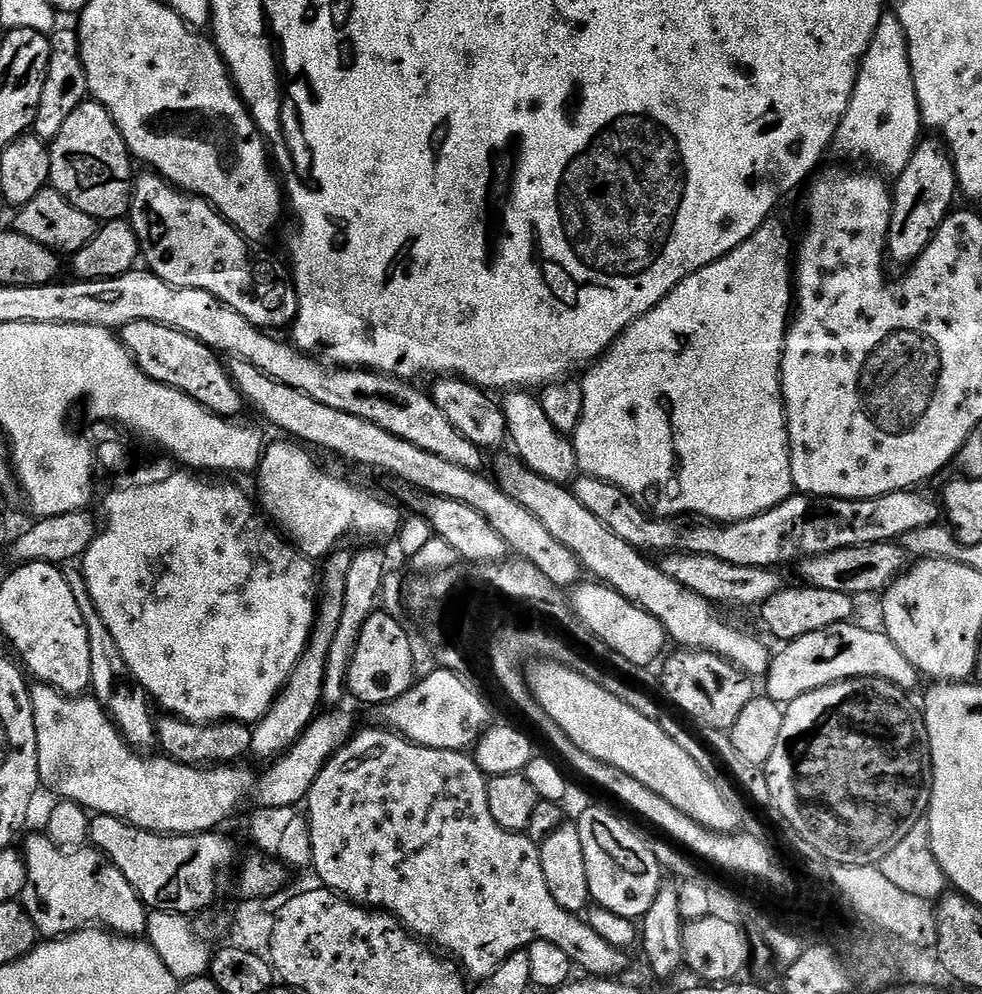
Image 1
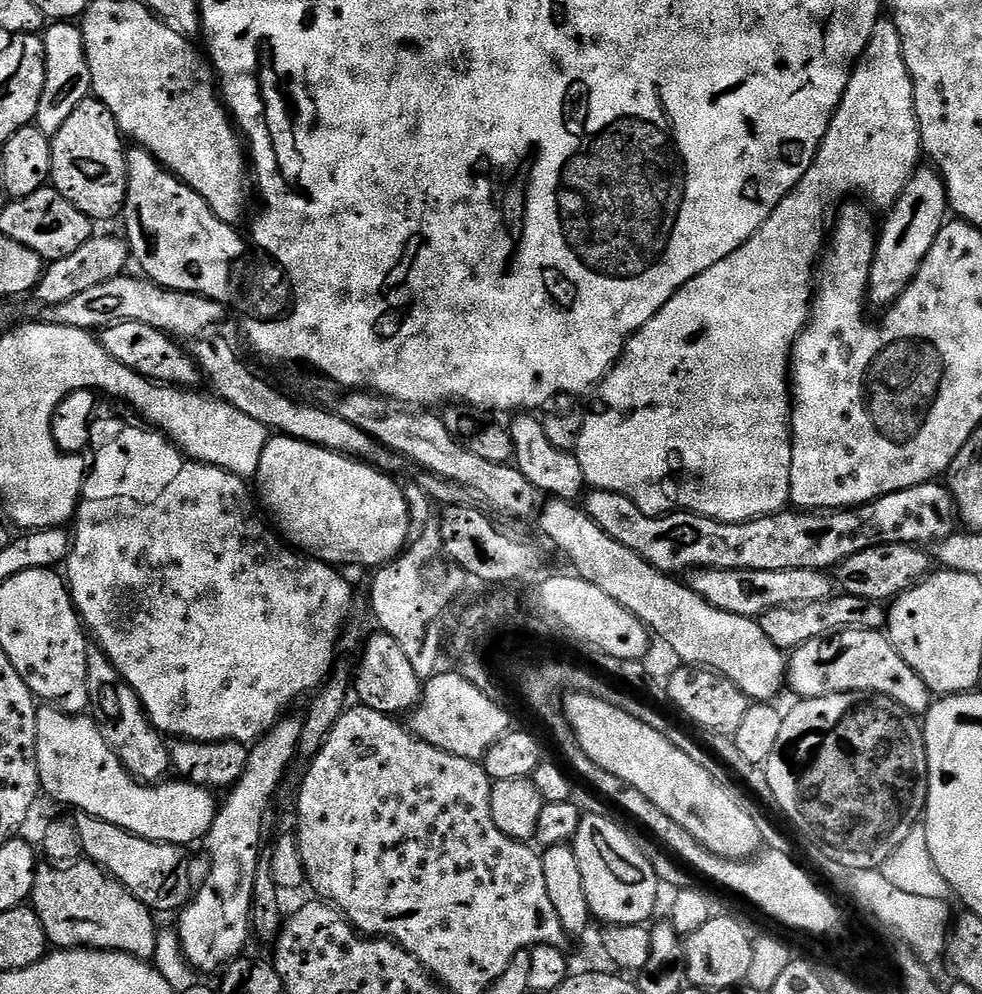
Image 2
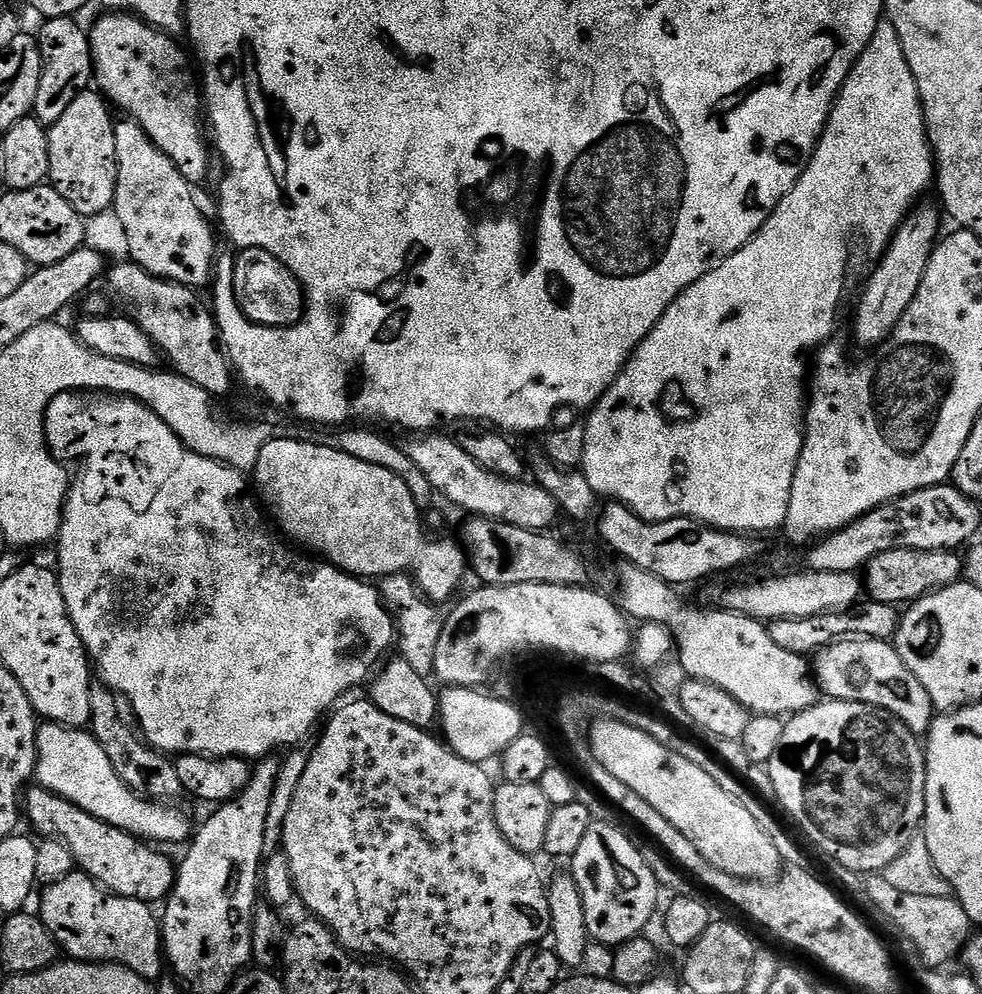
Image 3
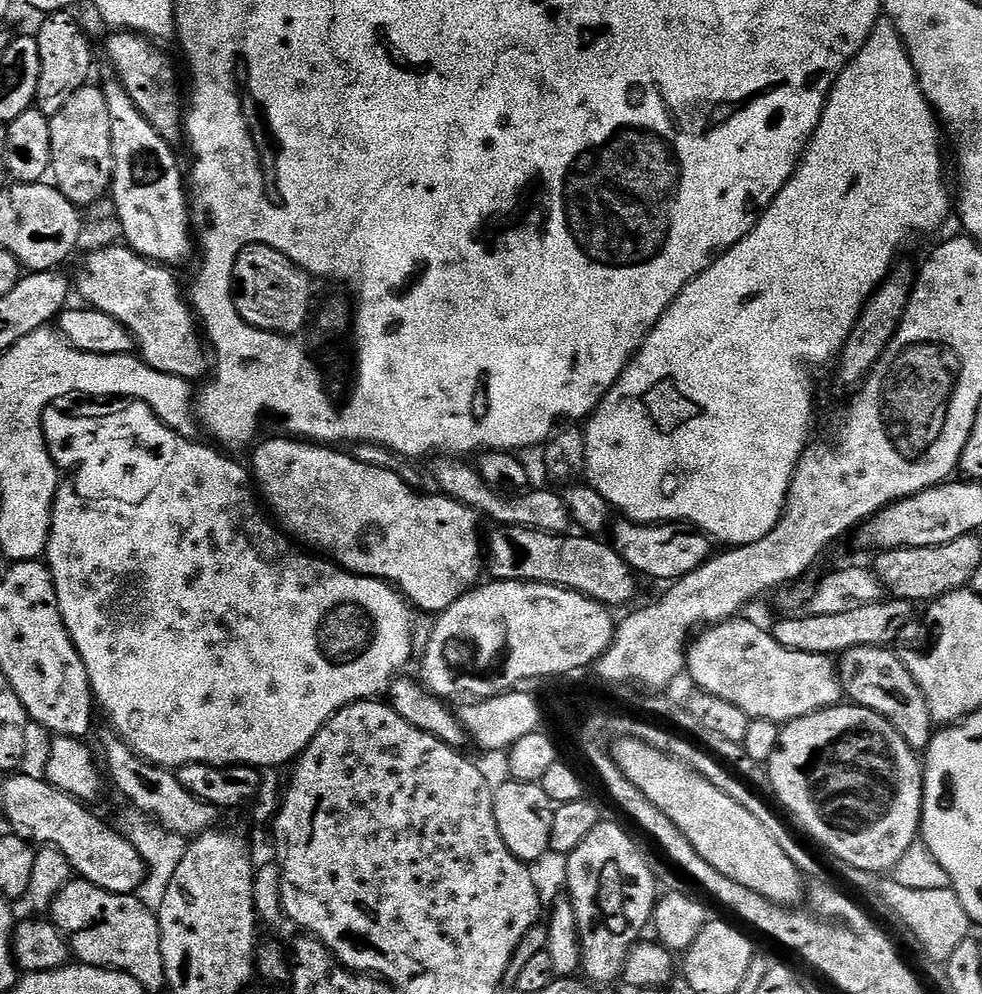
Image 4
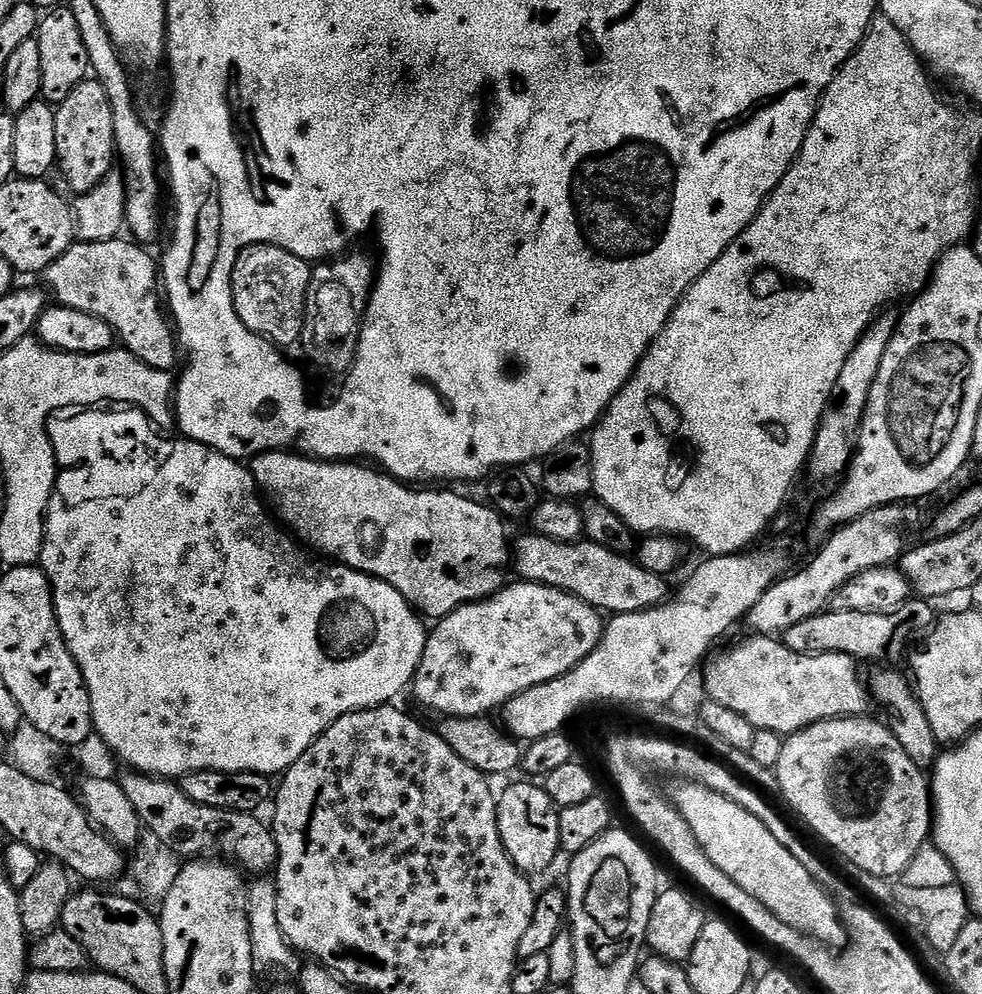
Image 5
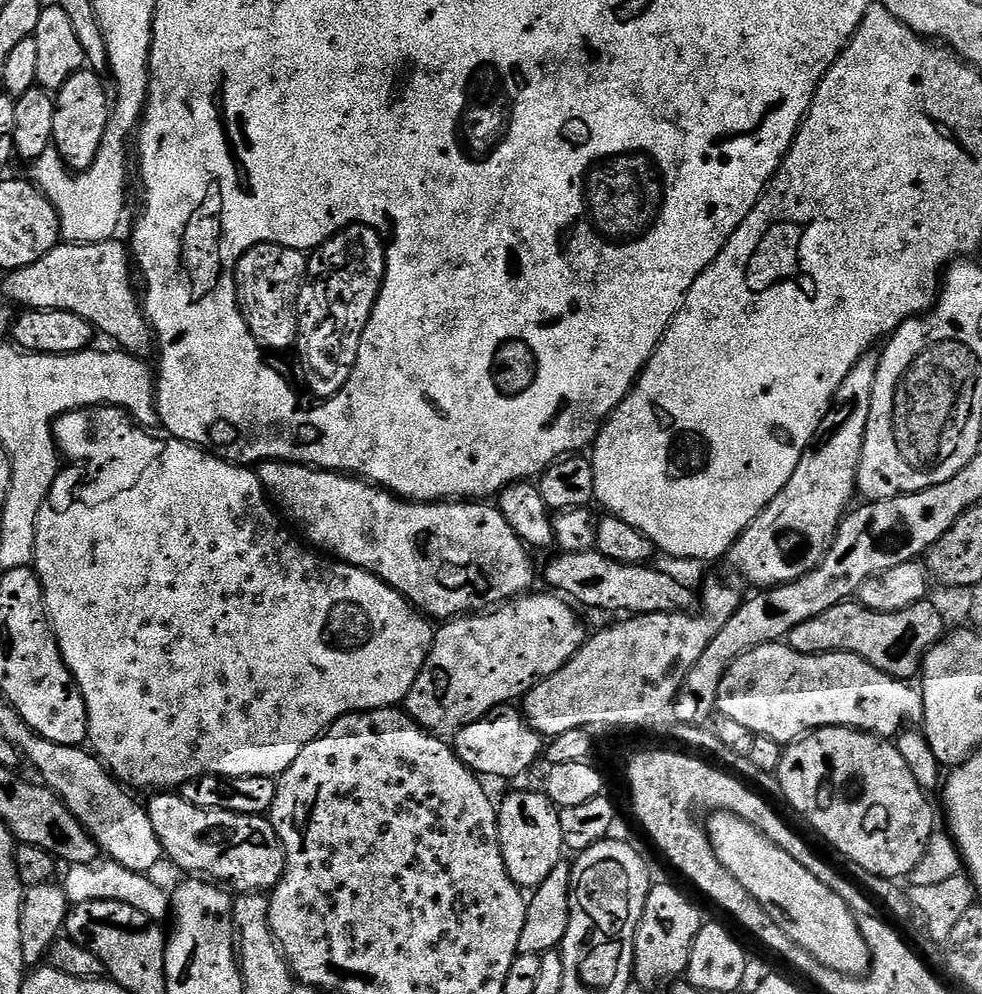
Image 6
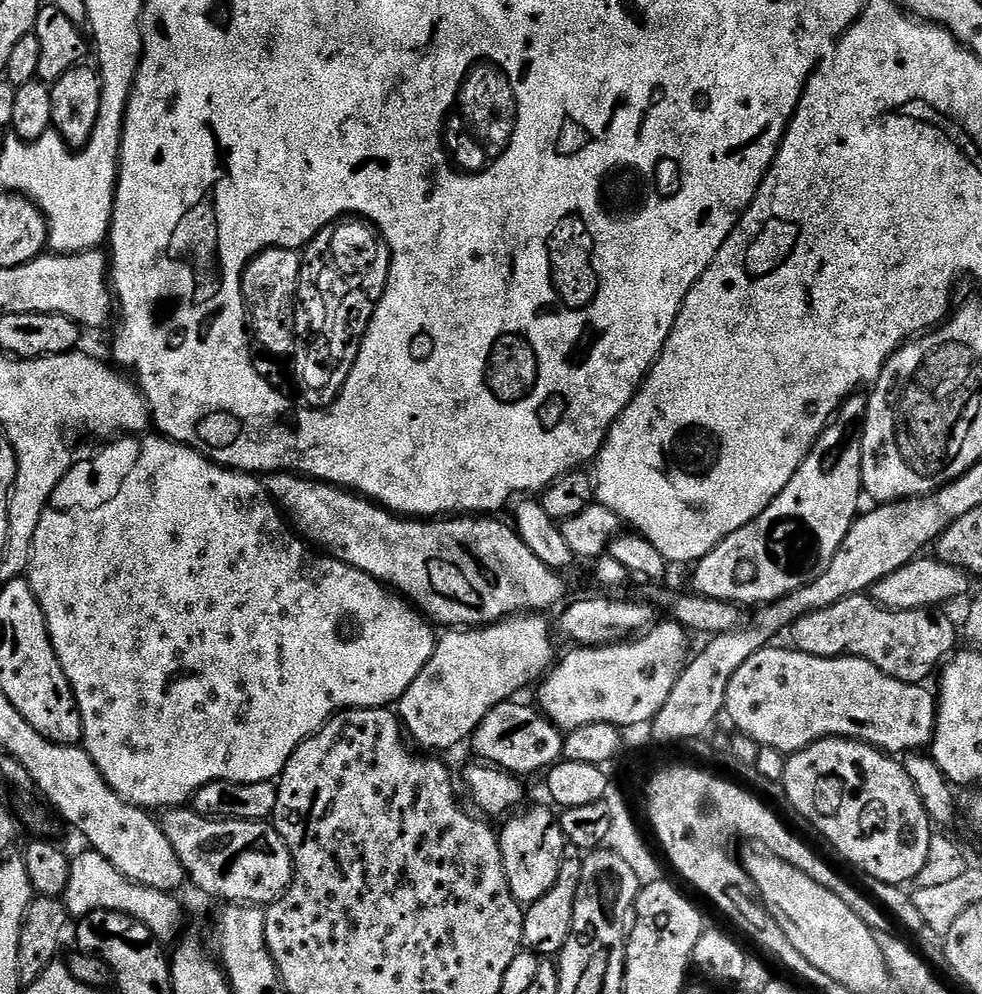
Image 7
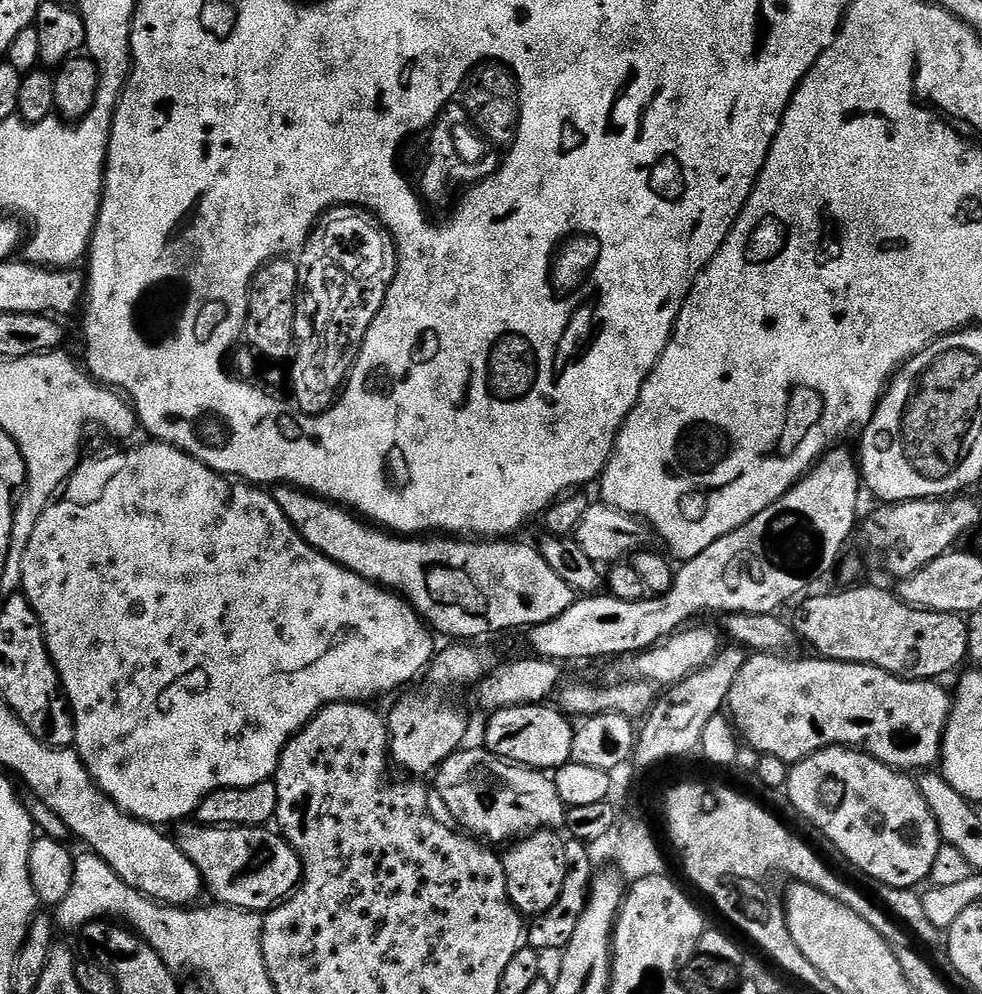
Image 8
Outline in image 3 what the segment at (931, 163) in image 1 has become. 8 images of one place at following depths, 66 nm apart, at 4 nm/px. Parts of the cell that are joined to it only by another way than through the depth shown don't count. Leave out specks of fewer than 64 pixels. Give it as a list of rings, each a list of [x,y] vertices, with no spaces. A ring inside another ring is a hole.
[[[917,203],[905,216],[892,236],[892,241],[877,259],[881,260],[877,262],[872,277],[865,282],[864,289],[860,292],[860,301],[856,304],[856,317],[852,320],[852,336],[856,339],[858,347],[868,348],[864,350],[875,349],[877,344],[882,344],[888,339],[888,335],[916,297],[918,286],[922,286],[930,254],[942,236],[941,209],[935,203],[924,203]]]

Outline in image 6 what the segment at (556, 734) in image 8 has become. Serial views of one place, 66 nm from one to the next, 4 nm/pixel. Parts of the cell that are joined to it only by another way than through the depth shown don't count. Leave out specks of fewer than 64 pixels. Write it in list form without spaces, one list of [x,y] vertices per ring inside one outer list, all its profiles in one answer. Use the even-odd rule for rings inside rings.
[[[500,704],[489,715],[482,717],[481,720],[470,722],[465,728],[460,728],[451,737],[450,743],[455,748],[458,758],[471,772],[476,773],[481,778],[497,776],[500,780],[512,780],[515,776],[520,776],[523,772],[528,772],[536,764],[536,759],[541,759],[542,753],[546,748],[545,737],[541,736],[528,724],[523,711],[512,704]]]

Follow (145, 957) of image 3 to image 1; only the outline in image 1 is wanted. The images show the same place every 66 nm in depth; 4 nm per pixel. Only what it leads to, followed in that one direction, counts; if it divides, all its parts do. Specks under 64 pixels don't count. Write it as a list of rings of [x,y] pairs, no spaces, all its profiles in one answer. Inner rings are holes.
[[[40,834],[25,842],[22,855],[28,875],[22,903],[41,937],[69,936],[71,932],[93,926],[118,936],[140,938],[145,935],[149,909],[138,898],[134,886],[126,882],[126,874],[111,864],[99,848],[81,846],[65,851],[46,834]]]

